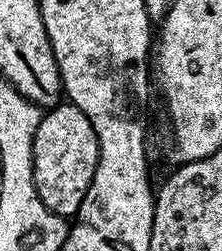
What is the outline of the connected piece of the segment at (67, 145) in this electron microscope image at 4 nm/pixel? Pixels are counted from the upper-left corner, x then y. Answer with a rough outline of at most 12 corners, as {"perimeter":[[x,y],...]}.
{"perimeter":[[71,103],[49,108],[34,135],[42,203],[75,218],[100,140]]}

